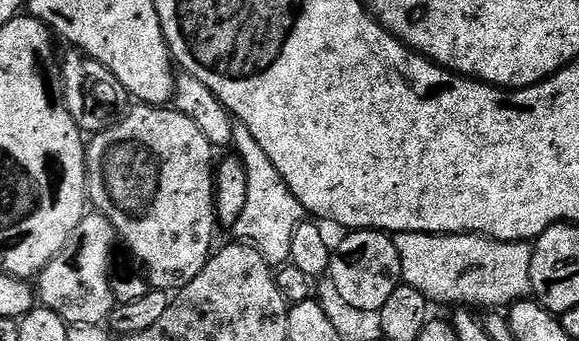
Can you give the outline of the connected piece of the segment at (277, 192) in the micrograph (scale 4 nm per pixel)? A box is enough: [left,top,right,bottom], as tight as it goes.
[233,124,307,268]

